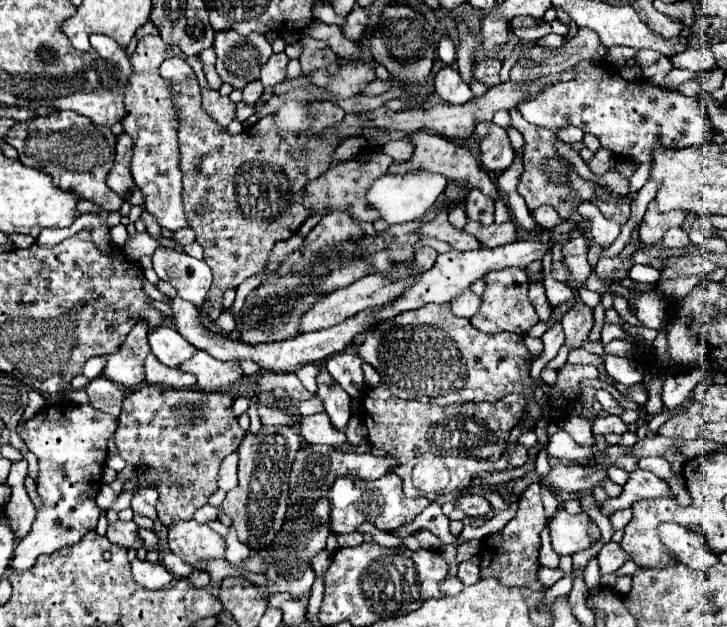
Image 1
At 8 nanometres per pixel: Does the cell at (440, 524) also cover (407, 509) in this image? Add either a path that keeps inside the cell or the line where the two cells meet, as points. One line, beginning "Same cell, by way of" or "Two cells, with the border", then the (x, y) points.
Two cells, with the border (390, 532), (392, 530), (404, 527), (404, 524), (413, 522), (415, 520), (415, 517), (418, 517), (431, 503)

